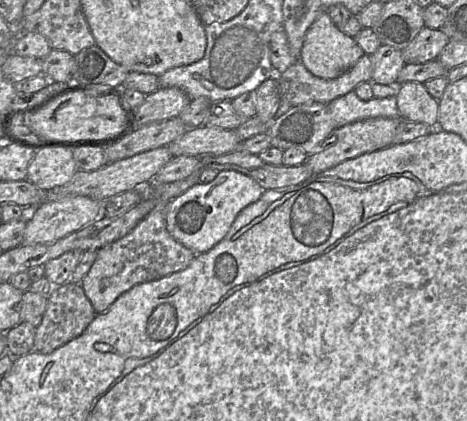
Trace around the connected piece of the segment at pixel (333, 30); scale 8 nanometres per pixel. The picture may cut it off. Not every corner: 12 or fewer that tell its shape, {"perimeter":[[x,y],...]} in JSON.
{"perimeter":[[323,11],[305,34],[299,60],[334,79],[364,54]]}

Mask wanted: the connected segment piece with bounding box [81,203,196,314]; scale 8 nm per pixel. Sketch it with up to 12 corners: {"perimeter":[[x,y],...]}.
{"perimeter":[[159,203],[97,250],[81,286],[97,314],[123,293],[186,269],[196,253]]}

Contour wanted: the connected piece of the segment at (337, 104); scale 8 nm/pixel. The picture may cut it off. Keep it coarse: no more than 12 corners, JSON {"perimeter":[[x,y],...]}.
{"perimeter":[[354,91],[328,103],[337,128],[399,117],[395,97],[362,101]]}

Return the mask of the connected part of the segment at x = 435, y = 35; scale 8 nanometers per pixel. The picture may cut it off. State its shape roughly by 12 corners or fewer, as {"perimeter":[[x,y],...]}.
{"perimeter":[[440,29],[420,30],[401,51],[405,64],[435,60],[449,43]]}

